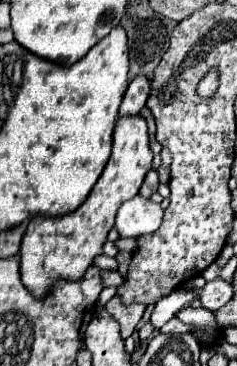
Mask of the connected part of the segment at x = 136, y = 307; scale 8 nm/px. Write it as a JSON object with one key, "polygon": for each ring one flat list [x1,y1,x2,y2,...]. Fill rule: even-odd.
{"polygon":[[114,296,108,304,106,304,106,310,114,316,114,320,120,324,120,334,122,338,128,338,136,324,140,322,140,318,144,316,144,310,146,310,146,304,124,304,120,300,120,296]]}

